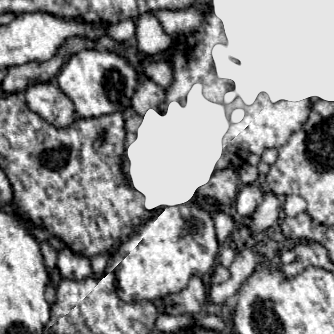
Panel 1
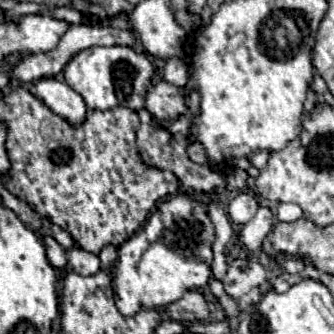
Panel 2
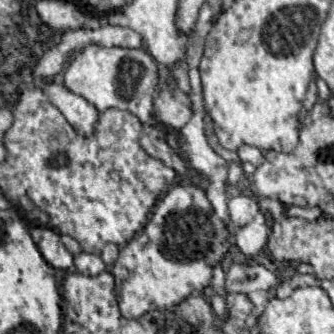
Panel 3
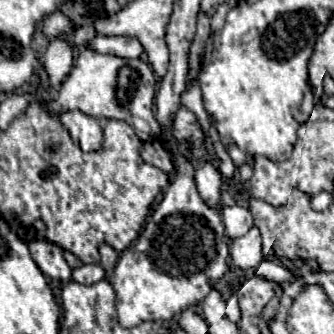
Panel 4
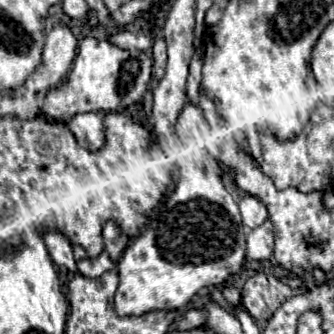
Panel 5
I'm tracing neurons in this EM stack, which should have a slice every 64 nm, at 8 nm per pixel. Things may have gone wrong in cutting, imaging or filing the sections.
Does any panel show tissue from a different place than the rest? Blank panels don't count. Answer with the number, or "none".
none

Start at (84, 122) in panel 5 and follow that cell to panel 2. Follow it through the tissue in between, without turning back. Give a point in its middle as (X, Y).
(68, 105)

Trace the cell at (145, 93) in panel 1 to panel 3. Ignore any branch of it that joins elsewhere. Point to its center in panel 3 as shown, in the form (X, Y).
(173, 109)

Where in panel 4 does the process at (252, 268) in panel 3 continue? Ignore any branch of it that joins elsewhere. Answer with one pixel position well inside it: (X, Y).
(269, 270)

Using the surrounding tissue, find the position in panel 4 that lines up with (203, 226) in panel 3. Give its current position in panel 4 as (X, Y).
(198, 235)

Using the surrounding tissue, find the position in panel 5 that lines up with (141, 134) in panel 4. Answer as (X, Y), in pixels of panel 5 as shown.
(137, 125)

